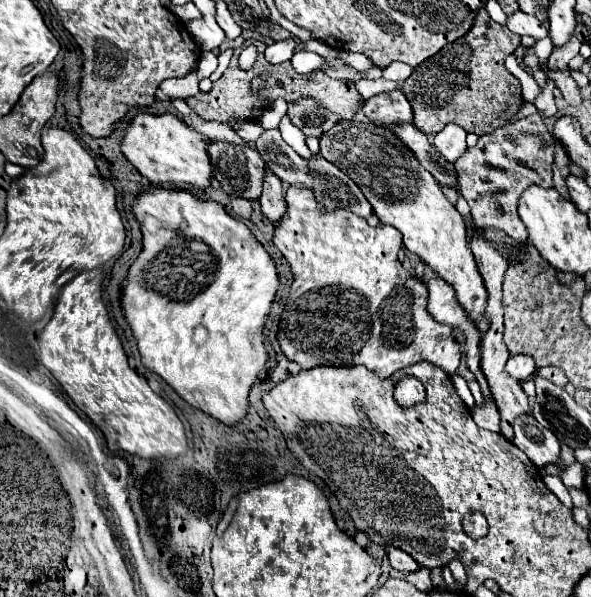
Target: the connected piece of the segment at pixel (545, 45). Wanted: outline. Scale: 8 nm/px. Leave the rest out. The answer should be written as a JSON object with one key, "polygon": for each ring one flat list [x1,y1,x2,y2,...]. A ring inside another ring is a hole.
{"polygon":[[544,38,544,40,538,40,536,42,536,46,534,46,534,52,536,52,536,56,538,56,538,60,540,60,540,70,542,72,546,72,544,70,544,66,546,66,546,62,548,62,548,56,552,54,552,42,550,42,550,38]]}

